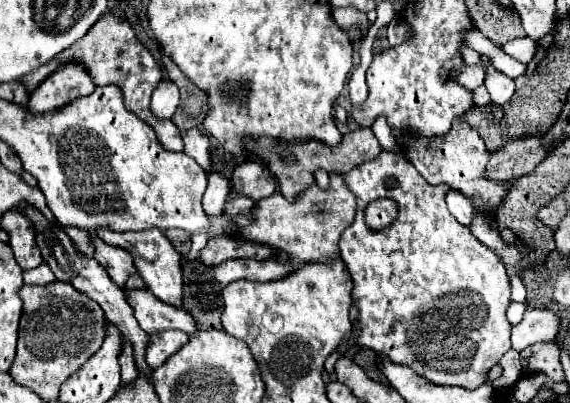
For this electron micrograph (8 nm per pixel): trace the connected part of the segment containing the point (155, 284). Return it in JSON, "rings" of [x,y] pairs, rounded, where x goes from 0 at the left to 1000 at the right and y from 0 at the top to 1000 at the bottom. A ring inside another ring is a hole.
{"rings":[[[174,571],[174,591],[184,596],[195,610],[209,610],[223,620],[237,660],[244,665],[247,690],[258,705],[258,720],[268,725],[282,749],[293,749],[296,759],[318,759],[321,739],[321,700],[318,700],[318,635],[307,625],[300,600],[293,600],[289,581],[282,571],[251,571],[244,576],[195,576],[195,571]]]}

